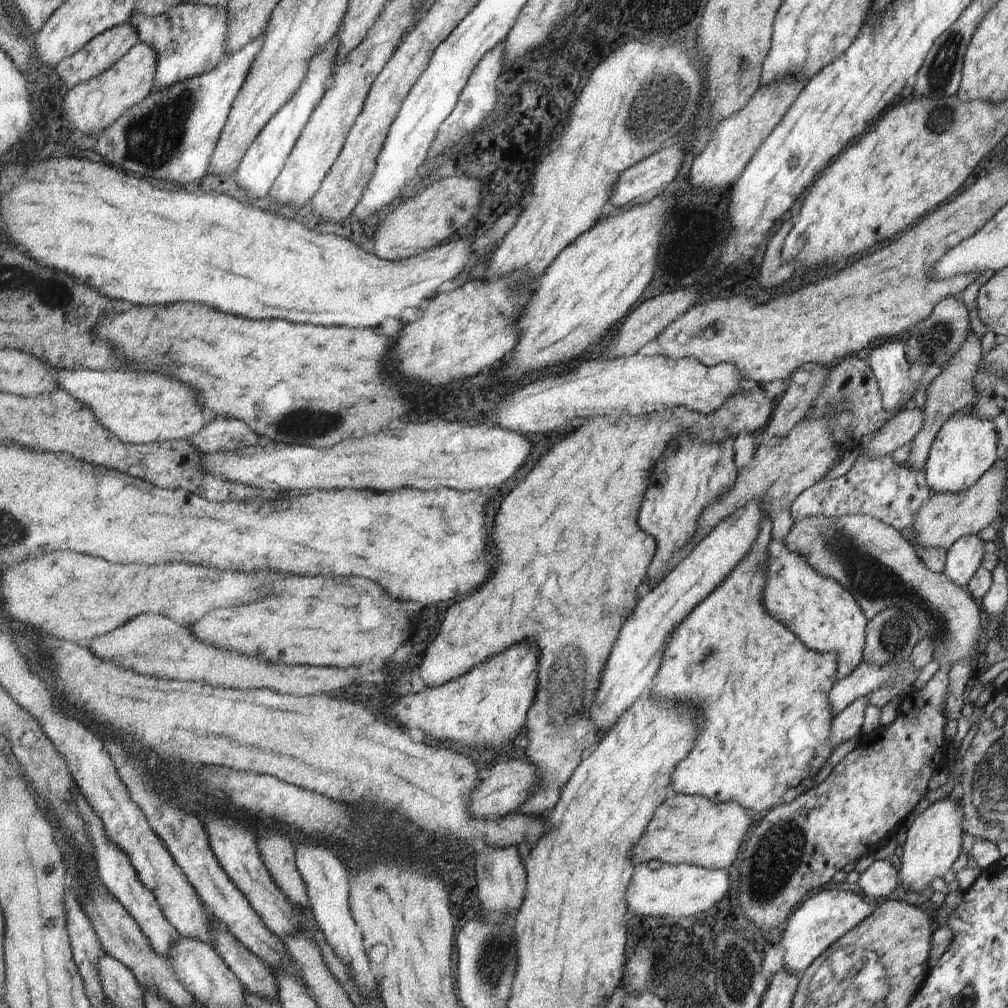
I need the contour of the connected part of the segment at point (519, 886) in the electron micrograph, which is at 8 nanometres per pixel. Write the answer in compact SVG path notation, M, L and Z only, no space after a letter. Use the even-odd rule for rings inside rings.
M479 845L476 850L478 896L485 911L499 912L505 917L517 916L523 906L528 888L528 872L521 864L516 846L496 847L495 845Z

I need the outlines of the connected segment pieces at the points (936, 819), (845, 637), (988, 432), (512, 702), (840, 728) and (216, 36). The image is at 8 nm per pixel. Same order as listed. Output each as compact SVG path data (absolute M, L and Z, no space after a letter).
M951 797L933 801L923 812L918 814L908 827L903 836L900 868L896 872L899 886L904 890L920 891L936 876L942 877L951 864L959 856L961 846L961 834L963 815L960 810L959 800L954 801Z
M771 539L766 546L766 566L764 572L764 587L760 594L760 600L769 616L785 624L809 650L815 652L831 652L836 656L836 679L847 676L857 663L862 660L862 650L864 647L866 617L857 606L853 597L834 580L821 576L817 571L807 564L807 561L800 554L791 552L779 539Z
M959 410L936 432L922 468L926 486L933 493L956 493L969 488L997 458L998 436L993 423Z
M526 641L477 665L457 680L405 695L387 710L387 716L405 728L419 728L443 746L453 741L463 742L465 748L503 746L515 740L519 732L527 731L523 728L526 728L529 709L536 699L539 664L540 649Z
M864 697L855 699L848 707L832 717L830 722L830 743L832 750L839 743L853 738L860 732L863 711L868 702Z
M183 2L159 16L133 15L131 23L138 29L139 42L151 45L159 53L152 93L213 72L227 59L228 32L232 24L232 16L227 7L222 9Z

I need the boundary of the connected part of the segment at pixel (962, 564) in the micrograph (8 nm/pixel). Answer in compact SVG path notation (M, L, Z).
M977 535L960 536L947 550L943 574L959 588L965 588L980 567L983 541Z

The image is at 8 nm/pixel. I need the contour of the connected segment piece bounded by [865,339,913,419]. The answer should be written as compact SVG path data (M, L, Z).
M884 340L871 345L868 357L869 368L876 380L880 394L880 405L890 419L898 413L898 407L912 390L912 380L908 377L909 364L904 346L899 341Z

